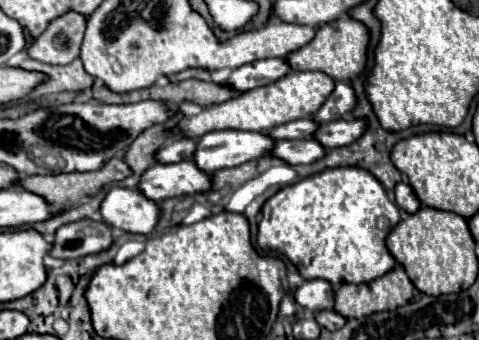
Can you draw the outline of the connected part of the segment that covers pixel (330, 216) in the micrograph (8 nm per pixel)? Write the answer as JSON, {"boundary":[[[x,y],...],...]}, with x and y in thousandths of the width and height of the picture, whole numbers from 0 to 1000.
{"boundary":[[[687,494],[616,541],[587,553],[549,600],[549,647],[541,653],[537,712],[545,735],[574,735],[599,753],[637,824],[670,818],[695,847],[712,835],[758,835],[795,818],[829,782],[804,724],[812,676],[833,653],[833,612],[816,594],[795,535],[758,494]]]}

